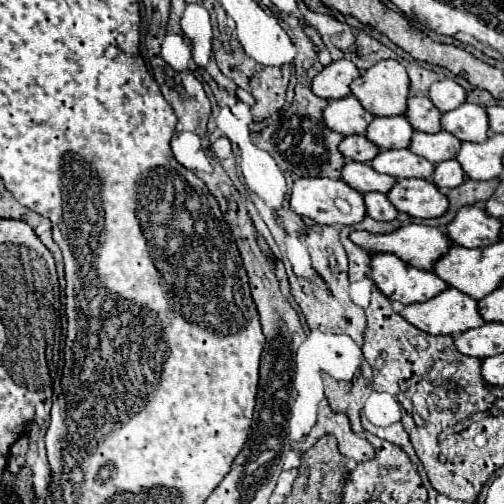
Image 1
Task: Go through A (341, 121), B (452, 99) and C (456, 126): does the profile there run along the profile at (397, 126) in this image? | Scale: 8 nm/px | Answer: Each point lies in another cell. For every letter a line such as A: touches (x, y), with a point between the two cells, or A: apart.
A: touches (368, 124)
B: apart
C: apart

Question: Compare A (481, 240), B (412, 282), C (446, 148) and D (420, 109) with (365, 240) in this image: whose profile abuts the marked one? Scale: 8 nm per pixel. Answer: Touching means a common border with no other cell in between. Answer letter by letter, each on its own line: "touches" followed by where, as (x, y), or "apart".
A: touches (447, 237)
B: touches (400, 260)
C: apart
D: apart

